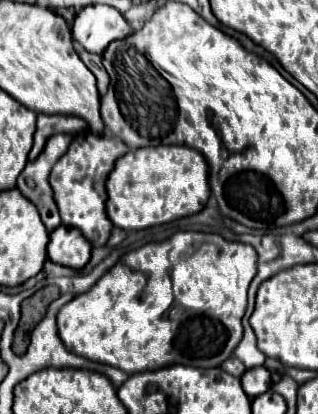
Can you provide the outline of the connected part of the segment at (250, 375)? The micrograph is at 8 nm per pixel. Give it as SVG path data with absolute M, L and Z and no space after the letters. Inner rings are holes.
M256 366L256 368L248 368L242 378L242 388L244 392L254 398L258 394L264 394L270 390L270 372L264 368L264 366Z

